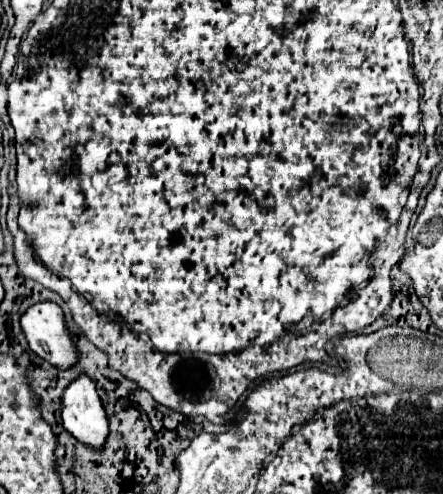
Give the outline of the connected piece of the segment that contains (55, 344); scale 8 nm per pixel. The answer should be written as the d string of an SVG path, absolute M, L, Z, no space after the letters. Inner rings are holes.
M37 302L21 316L21 330L31 350L53 366L69 368L77 360L77 348L63 322L63 310L55 302Z

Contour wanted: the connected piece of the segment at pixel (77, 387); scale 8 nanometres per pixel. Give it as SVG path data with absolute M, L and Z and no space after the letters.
M81 374L65 388L61 404L61 420L65 430L69 430L69 434L73 434L83 444L103 448L109 426L95 390L95 382L87 374Z

